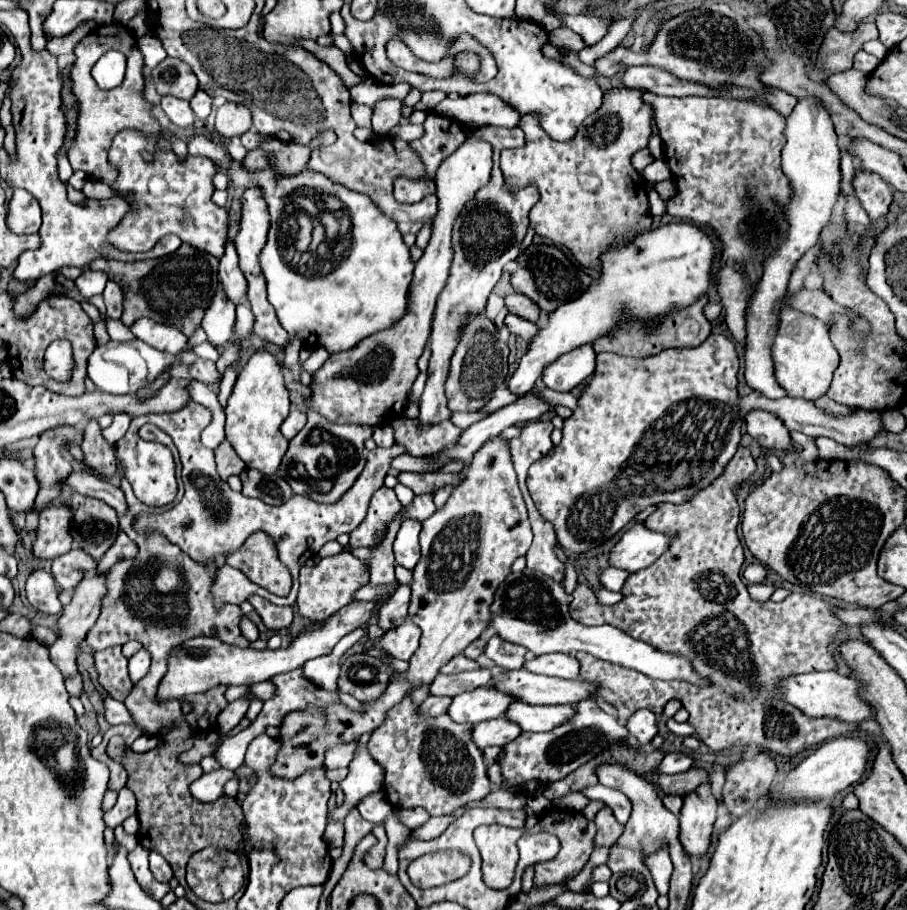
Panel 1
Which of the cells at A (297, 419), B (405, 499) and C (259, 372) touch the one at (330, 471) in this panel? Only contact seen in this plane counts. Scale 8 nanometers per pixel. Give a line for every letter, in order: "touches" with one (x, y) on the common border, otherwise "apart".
A: touches (298, 432)
B: apart
C: touches (282, 456)

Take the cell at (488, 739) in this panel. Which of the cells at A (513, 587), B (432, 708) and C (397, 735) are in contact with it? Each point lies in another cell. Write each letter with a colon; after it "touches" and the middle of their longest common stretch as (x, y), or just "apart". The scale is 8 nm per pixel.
A: apart
B: apart
C: touches (472, 739)

